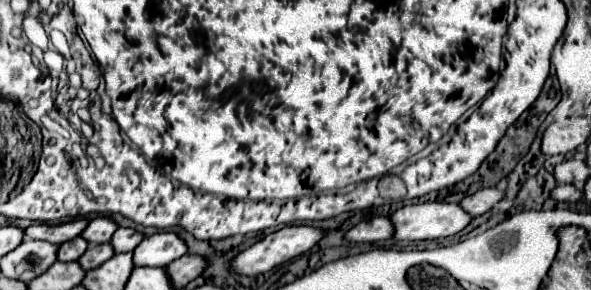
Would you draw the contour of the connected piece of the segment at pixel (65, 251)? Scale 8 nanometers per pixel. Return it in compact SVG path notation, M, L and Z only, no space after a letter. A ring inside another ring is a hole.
M76 236L60 246L60 250L56 252L56 258L60 262L74 262L76 258L80 258L80 254L84 254L86 246L88 246L88 242L84 242L80 236Z

